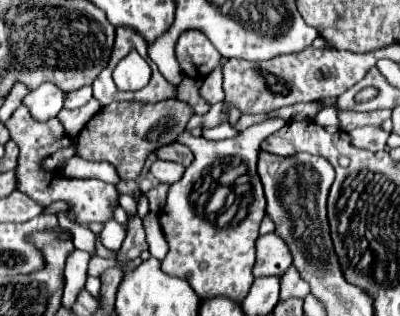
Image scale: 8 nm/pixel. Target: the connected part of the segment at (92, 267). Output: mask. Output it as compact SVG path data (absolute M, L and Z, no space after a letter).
M93 256L89 261L88 275L100 277L106 269L114 267L114 265L116 265L116 260Z

